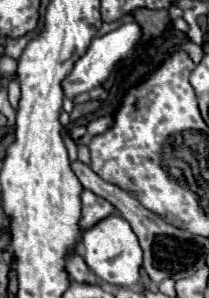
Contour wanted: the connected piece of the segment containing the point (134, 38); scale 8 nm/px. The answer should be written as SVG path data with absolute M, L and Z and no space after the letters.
M134 22L124 24L124 26L120 26L118 30L112 30L112 32L104 34L104 36L94 38L94 40L90 42L88 50L84 52L84 56L80 56L80 60L76 60L72 72L64 78L64 96L66 96L66 98L76 98L78 94L88 92L88 90L100 86L100 84L110 76L112 66L114 66L118 60L128 58L128 56L134 52L138 40L140 40L140 28L138 28L138 24L134 24Z

